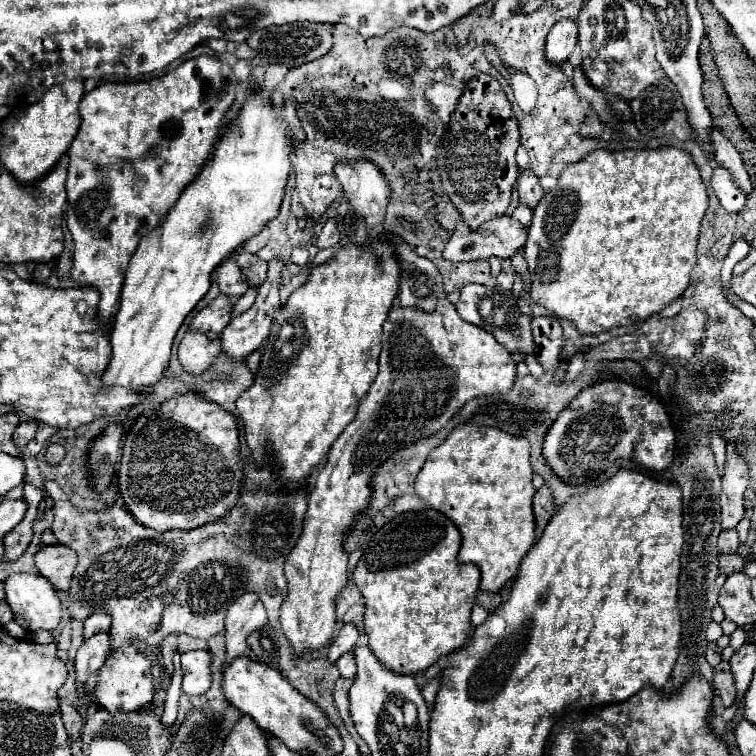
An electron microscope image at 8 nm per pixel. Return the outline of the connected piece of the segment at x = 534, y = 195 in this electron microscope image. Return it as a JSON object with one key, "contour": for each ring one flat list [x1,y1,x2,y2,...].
{"contour":[[525,170,519,174,517,186,519,186,519,202,527,208,535,208,545,194,543,188,539,186,539,178,531,170]]}

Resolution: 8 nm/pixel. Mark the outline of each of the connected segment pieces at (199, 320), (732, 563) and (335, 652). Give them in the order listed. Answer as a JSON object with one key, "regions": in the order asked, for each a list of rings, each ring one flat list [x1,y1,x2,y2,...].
{"regions":[[[219,294,209,306,205,306,201,312,197,312,197,316,191,322,191,330,221,334,221,330,231,322,233,306,235,304,229,300,229,296]],[[721,554,719,556,719,572,721,574,725,574,725,576,729,576,729,574,733,574,733,572,743,572,743,568,745,568,745,564,747,562,753,562,753,556,739,556,739,554,731,554,731,556,725,556,725,554]],[[345,624,345,626,339,630,339,634,335,636,333,644,329,646,329,652,327,652,329,662,335,664,339,656,343,656,345,652,351,652,351,650,355,648,355,640,357,640,357,636,359,636,357,628,351,626,351,624]]]}

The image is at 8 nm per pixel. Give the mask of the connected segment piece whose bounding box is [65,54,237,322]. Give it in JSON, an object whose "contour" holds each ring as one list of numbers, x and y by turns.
{"contour":[[201,54,193,60,187,60,183,62,181,66,177,66,173,72,161,76,161,78,153,78,151,82,105,82,101,86,97,86,95,90,91,90,89,94,85,94,85,98,81,100,81,106,79,106,79,112,81,112,81,128,77,132,77,138,73,140,71,148,69,148,69,172,67,172,67,200,69,200,69,210,67,210,67,226,71,230,71,236,73,236,73,242,75,242,75,256,73,256,73,280,79,282,79,284,89,284,89,286,95,286,101,294,101,300,99,300,99,320,105,320,109,322,115,308,117,308,117,300,119,300,119,294,121,294,121,286,123,286,123,280,125,280,125,270,127,270,127,264,131,260,131,256,135,254,137,250,137,244,139,240,149,234,153,228,159,226,161,218,165,216,165,212,173,206,173,202,177,202,179,194,183,192,183,188,193,182,193,178,199,174,201,166,205,164,205,160,209,158,211,154,211,148,213,148,213,138,217,142,217,132,219,132,219,124,225,116,225,112,231,108,231,104,235,102,235,76,233,76,233,70,227,62,221,62,213,56,207,56,207,54]]}

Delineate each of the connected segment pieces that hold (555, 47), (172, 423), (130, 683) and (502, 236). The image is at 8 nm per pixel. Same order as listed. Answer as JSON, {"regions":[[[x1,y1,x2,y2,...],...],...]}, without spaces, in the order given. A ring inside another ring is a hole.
{"regions":[[[563,18,553,26,547,36,547,58,549,62,561,66,577,44,577,22]],[[195,392,173,396,161,404,159,418,161,420,135,420,125,434,123,458,117,470,119,492,125,500,125,508,137,522,157,532,199,528,229,514,241,496,241,484,245,480,243,466,239,466,237,418,215,402,203,400]],[[125,644,117,650,111,650,107,660,101,666,101,672,97,672,95,688,91,690,91,696,95,698,95,704,111,714,117,712,133,712,143,710,149,704,155,702,155,678,151,674,151,662,149,658,137,650,133,644]],[[509,216,495,218,491,224,487,222,487,226,483,224,483,226,481,226,479,230,475,230,475,232,473,232,465,222,459,222,457,228,455,228,455,234,451,236,451,240,449,240,447,246,445,246,443,258,445,258,445,260,451,260,451,262,489,260,491,256,501,258,501,260,507,260,507,258,513,258,513,256,525,246,525,240,527,240,527,226,519,224,515,218,509,218]]]}

